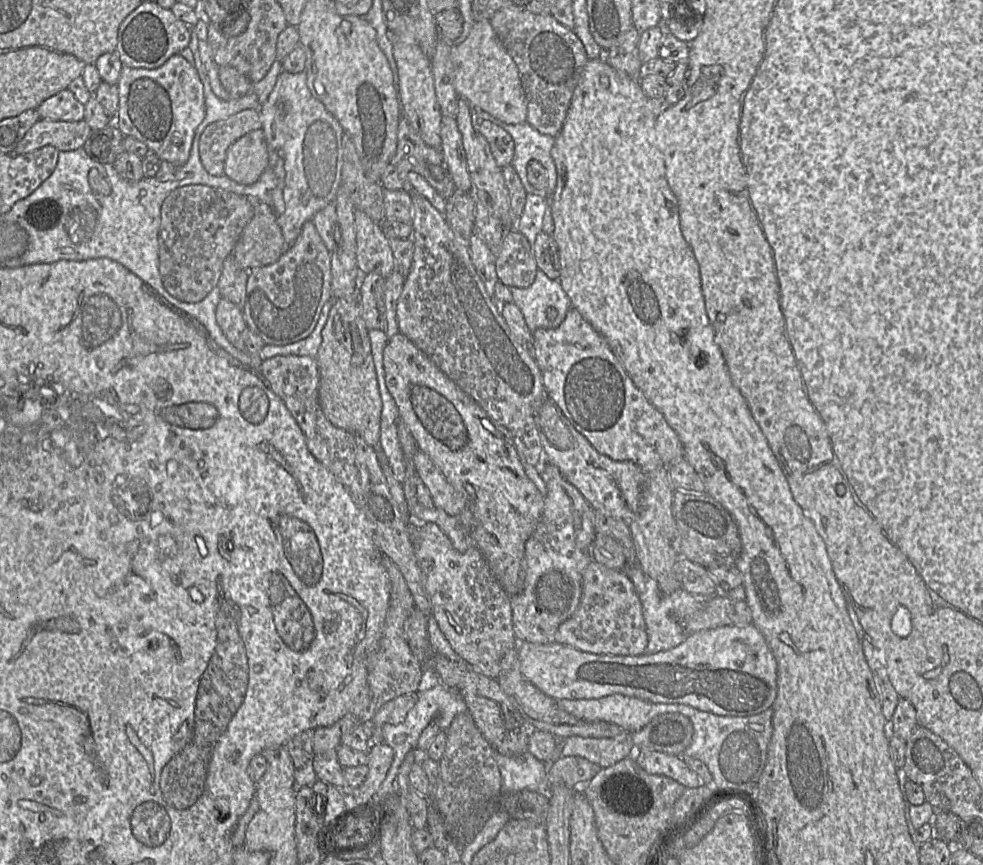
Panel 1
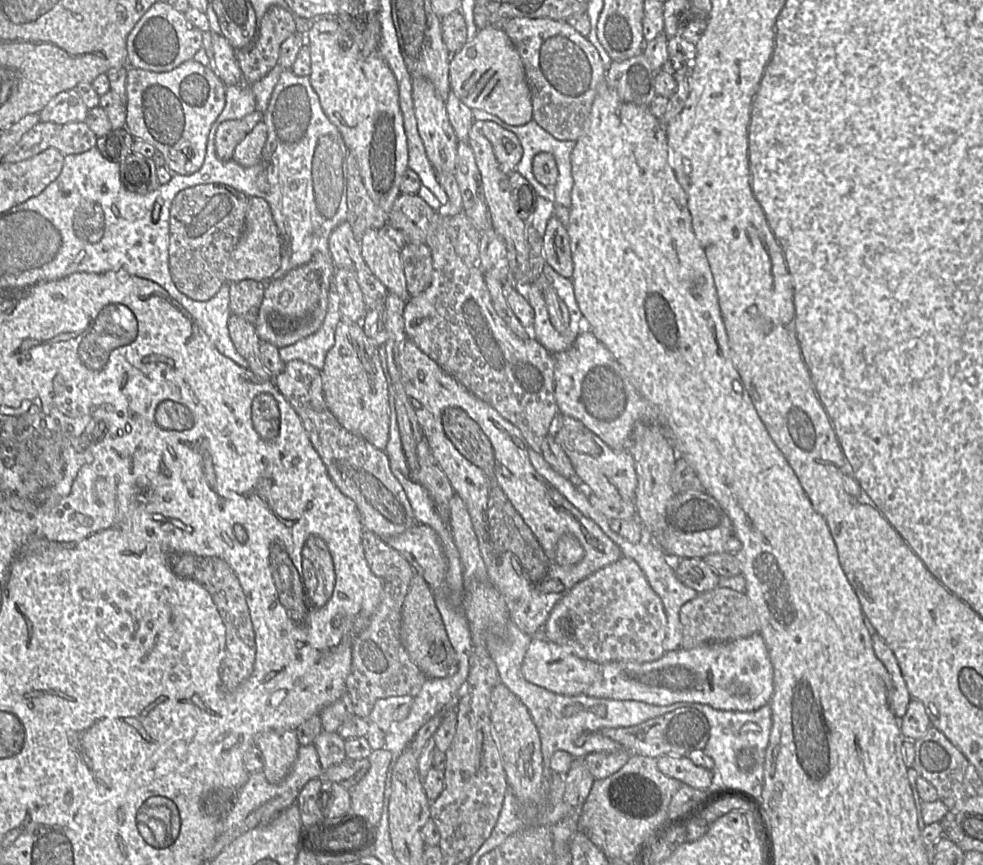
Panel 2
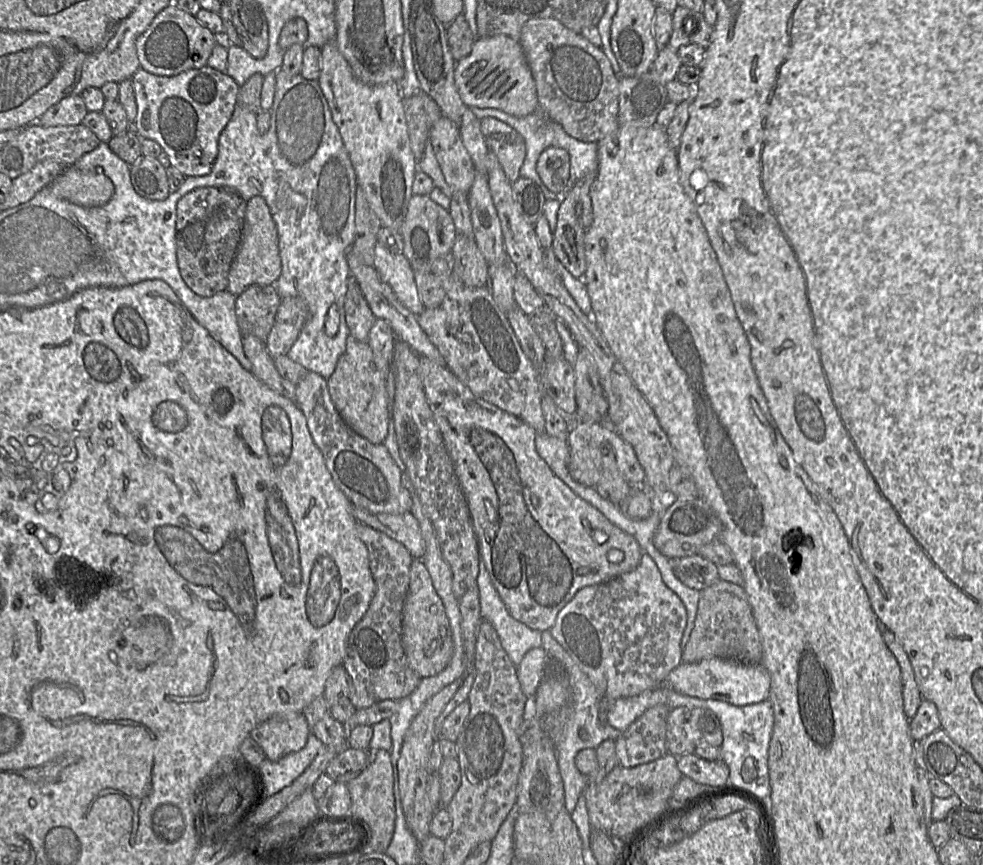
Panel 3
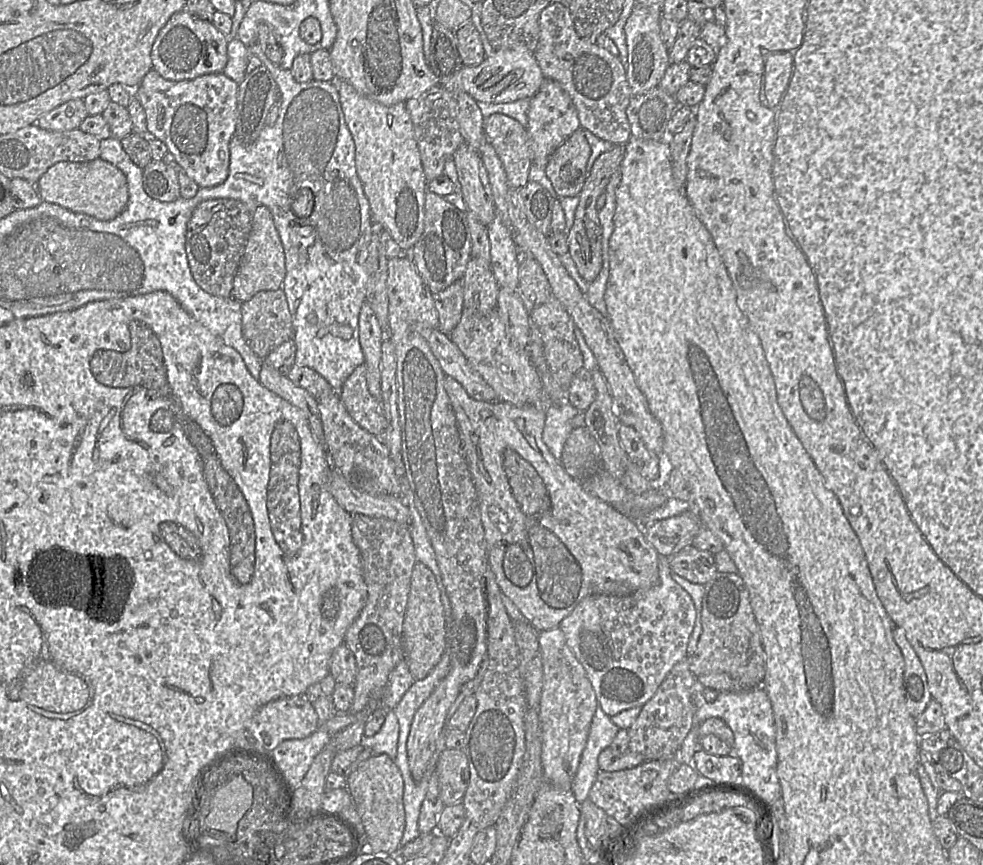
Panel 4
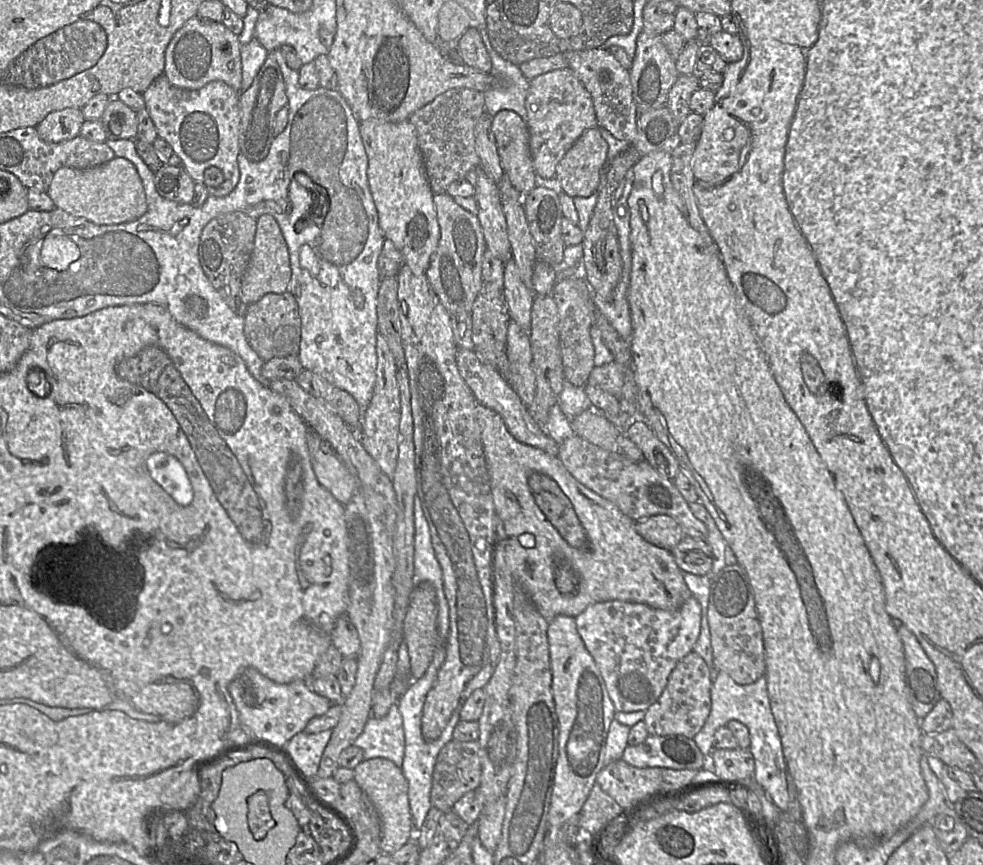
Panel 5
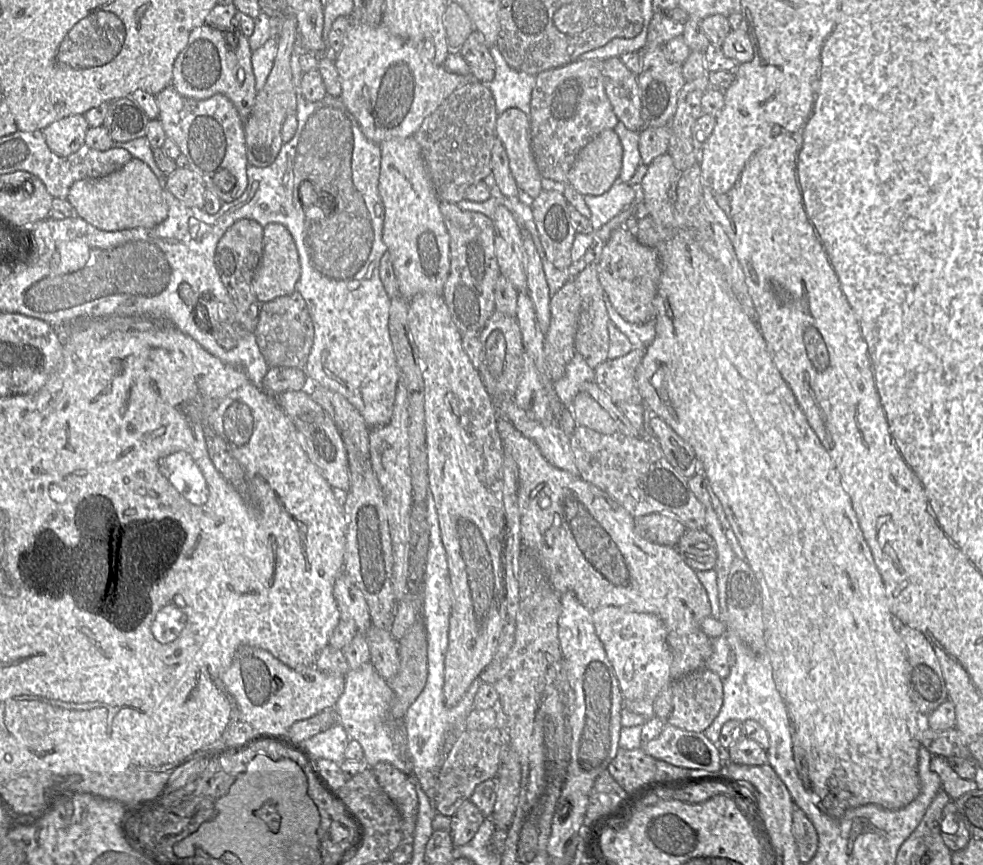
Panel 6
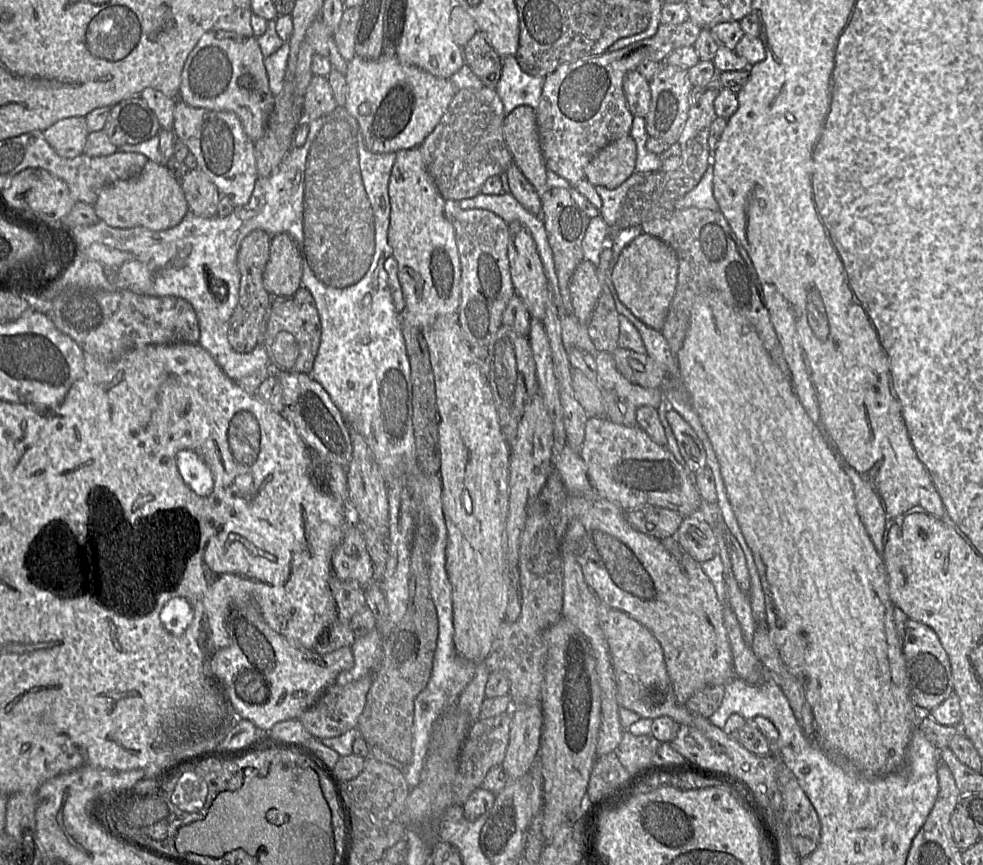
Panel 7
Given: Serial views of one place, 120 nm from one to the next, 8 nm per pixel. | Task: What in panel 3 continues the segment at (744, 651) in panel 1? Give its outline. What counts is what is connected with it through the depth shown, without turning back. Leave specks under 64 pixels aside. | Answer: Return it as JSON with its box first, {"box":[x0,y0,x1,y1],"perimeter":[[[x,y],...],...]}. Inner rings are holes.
{"box":[517,647,771,706],"perimeter":[[[541,647],[530,649],[522,658],[517,671],[523,694],[534,698],[541,681],[547,675],[548,653]],[[710,658],[697,663],[681,662],[669,673],[665,685],[680,694],[691,697],[746,706],[769,699],[771,679],[769,672],[762,664],[748,665],[723,658]]]}

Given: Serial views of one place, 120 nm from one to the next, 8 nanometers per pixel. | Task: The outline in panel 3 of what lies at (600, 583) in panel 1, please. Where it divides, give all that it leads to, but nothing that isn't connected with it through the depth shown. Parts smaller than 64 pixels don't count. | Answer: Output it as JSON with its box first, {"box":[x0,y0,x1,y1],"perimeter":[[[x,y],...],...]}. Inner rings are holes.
{"box":[549,552,686,723],"perimeter":[[[643,552],[634,570],[607,582],[581,588],[559,611],[549,631],[595,685],[600,695],[598,717],[607,723],[609,710],[617,699],[665,685],[669,673],[682,662],[681,639],[686,624],[683,602],[665,585],[654,560]]]}

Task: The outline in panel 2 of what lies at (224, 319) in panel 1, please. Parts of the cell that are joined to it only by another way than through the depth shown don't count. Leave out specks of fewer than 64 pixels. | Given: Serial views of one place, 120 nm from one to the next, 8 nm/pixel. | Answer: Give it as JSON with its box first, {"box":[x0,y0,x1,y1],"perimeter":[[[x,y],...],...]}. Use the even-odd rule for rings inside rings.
{"box":[228,314,275,381],"perimeter":[[[231,314],[228,331],[237,352],[248,362],[248,369],[259,379],[272,381],[275,375],[268,372],[260,360],[261,340],[255,326],[245,319]]]}

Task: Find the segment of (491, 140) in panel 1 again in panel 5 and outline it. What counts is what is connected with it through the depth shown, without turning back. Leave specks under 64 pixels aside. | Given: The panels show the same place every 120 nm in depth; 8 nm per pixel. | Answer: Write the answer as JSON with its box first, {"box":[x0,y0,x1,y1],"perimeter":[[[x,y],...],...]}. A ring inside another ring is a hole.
{"box":[491,110,537,196],"perimeter":[[[500,110],[492,116],[491,130],[505,176],[521,196],[526,195],[537,186],[526,121],[515,111]]]}

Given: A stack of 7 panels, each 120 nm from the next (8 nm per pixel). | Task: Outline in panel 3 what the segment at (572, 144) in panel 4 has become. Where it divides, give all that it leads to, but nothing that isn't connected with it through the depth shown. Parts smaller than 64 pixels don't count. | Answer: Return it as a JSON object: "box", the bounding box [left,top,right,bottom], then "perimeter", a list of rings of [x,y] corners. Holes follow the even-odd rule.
{"box":[537,147,570,193],"perimeter":[[[548,147],[539,156],[537,173],[554,193],[564,192],[570,185],[570,155],[559,147]]]}

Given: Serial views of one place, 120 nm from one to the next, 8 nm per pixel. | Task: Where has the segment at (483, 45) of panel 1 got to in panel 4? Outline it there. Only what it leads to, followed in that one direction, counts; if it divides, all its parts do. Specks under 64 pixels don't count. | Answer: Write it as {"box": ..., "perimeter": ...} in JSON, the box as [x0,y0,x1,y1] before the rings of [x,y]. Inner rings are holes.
{"box":[459,48,544,103],"perimeter":[[[527,48],[495,50],[476,66],[463,66],[459,71],[463,90],[476,102],[508,103],[532,98],[539,90],[544,76],[532,51]]]}

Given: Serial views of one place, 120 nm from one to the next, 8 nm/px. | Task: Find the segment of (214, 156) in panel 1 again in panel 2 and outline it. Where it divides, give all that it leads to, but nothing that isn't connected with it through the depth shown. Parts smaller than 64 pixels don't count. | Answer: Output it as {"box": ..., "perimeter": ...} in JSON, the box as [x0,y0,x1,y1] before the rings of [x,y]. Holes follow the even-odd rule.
{"box":[215,110,264,161],"perimeter":[[[256,110],[241,119],[223,121],[215,133],[216,156],[222,161],[232,159],[235,147],[263,121],[263,117],[264,113]]]}

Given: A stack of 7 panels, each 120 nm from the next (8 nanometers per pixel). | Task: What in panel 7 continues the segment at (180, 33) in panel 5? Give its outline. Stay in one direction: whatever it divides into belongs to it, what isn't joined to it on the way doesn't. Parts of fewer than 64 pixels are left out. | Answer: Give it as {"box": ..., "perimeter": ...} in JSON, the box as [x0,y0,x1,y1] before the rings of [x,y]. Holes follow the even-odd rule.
{"box":[179,31,275,142],"perimeter":[[[214,31],[206,32],[185,61],[179,89],[180,100],[195,108],[235,113],[247,136],[256,142],[265,133],[275,103],[264,58],[254,36],[219,38]]]}

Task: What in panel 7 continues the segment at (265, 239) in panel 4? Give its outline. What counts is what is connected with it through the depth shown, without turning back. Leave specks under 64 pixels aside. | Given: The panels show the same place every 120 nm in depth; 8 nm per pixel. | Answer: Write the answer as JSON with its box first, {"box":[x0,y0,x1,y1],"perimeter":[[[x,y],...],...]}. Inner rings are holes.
{"box":[263,233,302,297],"perimeter":[[[287,233],[271,237],[270,254],[263,284],[272,297],[289,296],[301,286],[302,259],[295,241]]]}

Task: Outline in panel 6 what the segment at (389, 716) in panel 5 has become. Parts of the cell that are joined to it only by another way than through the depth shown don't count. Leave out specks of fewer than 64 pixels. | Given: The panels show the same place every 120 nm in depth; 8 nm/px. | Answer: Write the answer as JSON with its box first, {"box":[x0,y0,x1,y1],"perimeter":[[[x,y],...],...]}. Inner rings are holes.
{"box":[334,662,412,774],"perimeter":[[[371,662],[361,665],[358,669],[349,669],[345,675],[345,686],[334,709],[339,715],[339,722],[345,729],[350,740],[360,743],[364,752],[364,762],[372,767],[379,762],[386,762],[404,772],[412,774],[411,765],[407,765],[400,757],[399,747],[393,742],[389,726],[389,709],[393,691],[376,671]]]}

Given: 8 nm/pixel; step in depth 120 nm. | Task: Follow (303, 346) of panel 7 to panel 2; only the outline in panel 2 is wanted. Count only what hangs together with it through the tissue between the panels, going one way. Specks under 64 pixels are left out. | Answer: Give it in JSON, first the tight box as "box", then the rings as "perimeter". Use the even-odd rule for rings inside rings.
{"box":[228,279,266,325],"perimeter":[[[245,279],[228,284],[231,313],[254,325],[263,301],[266,282]]]}

